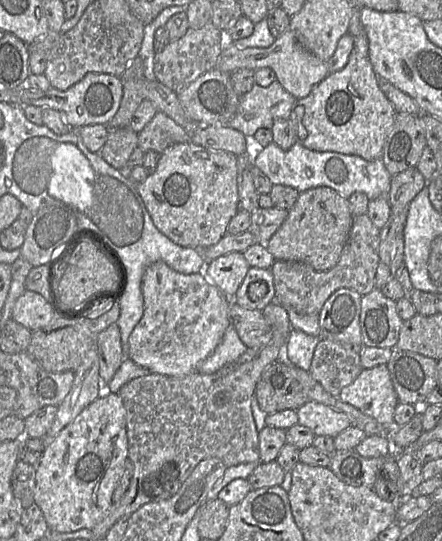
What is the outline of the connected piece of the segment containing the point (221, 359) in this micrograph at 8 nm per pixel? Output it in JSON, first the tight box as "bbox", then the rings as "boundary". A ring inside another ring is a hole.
{"bbox":[197,324,248,374],"boundary":[[[229,324],[220,343],[213,352],[202,360],[197,367],[198,372],[211,374],[224,365],[237,360],[248,347],[242,342],[233,324]]]}

